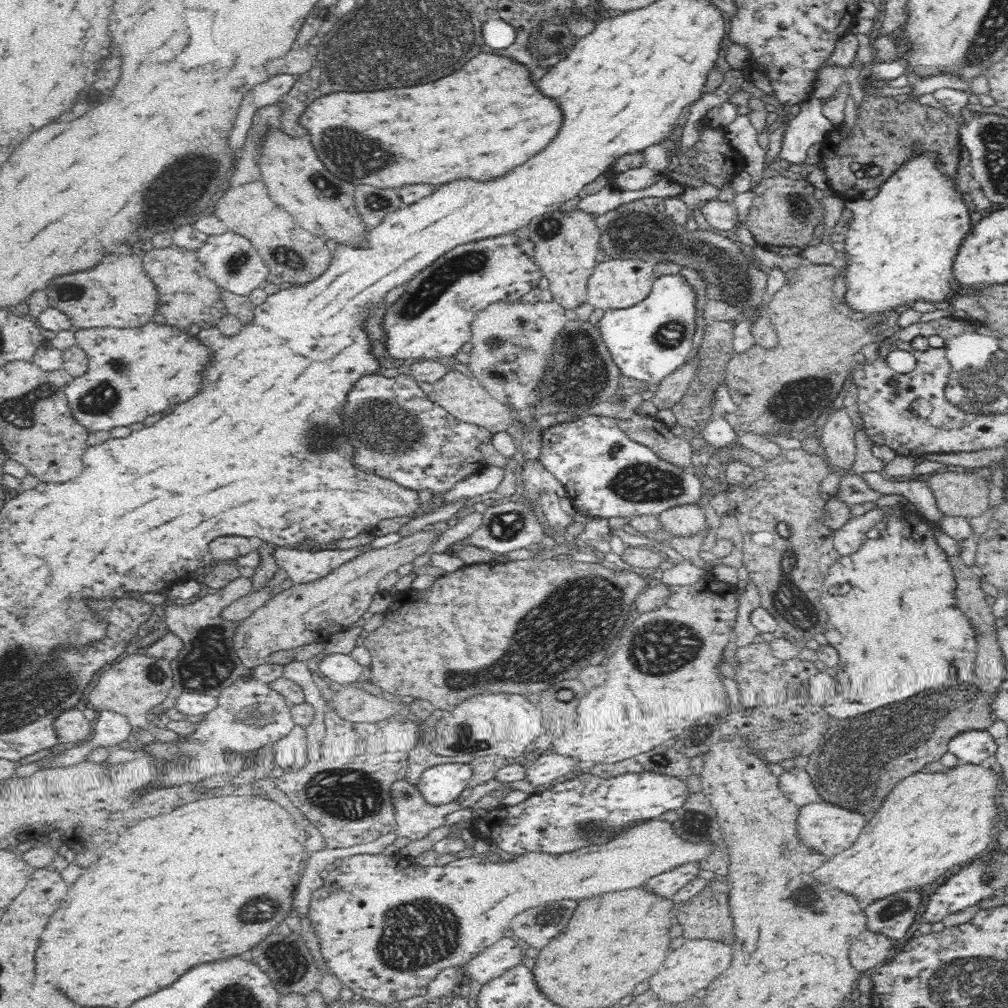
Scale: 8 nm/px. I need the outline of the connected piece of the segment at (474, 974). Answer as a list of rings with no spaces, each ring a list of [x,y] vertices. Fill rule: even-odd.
[[[504,936],[467,962],[466,975],[471,980],[486,982],[494,975],[503,973],[523,960],[523,947],[520,941]]]

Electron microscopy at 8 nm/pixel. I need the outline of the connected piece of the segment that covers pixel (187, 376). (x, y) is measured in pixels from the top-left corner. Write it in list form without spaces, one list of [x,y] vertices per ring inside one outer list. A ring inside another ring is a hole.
[[[146,324],[142,328],[74,329],[75,339],[86,355],[89,367],[78,378],[64,384],[71,415],[90,433],[108,432],[114,428],[138,427],[148,416],[164,410],[174,398],[192,394],[198,386],[196,372],[208,358],[208,349],[200,348],[198,340],[176,332],[170,326]],[[158,348],[160,362],[158,364]]]

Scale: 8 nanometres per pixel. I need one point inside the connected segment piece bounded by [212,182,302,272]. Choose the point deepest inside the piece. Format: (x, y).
(247, 209)

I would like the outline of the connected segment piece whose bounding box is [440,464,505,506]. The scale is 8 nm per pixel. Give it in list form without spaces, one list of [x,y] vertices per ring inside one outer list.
[[[487,464],[484,470],[458,482],[448,492],[445,492],[440,506],[450,506],[450,504],[456,504],[462,500],[470,500],[474,496],[496,491],[504,477],[503,466]]]

